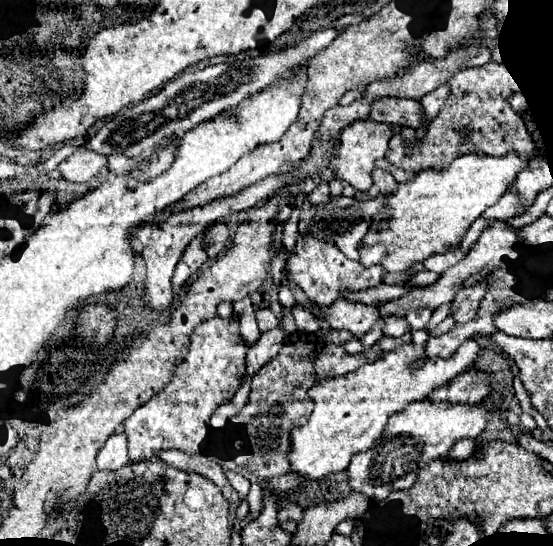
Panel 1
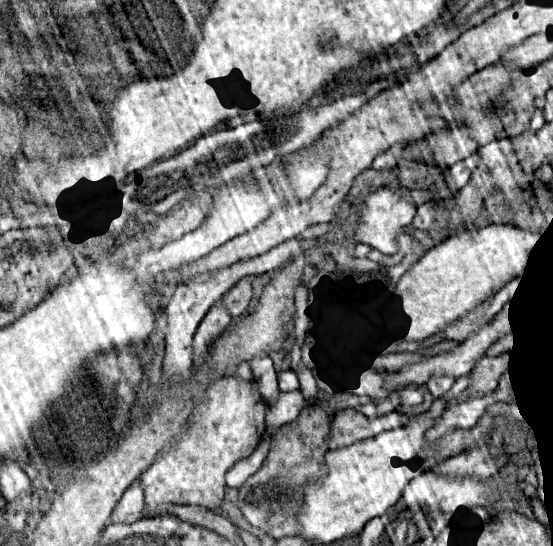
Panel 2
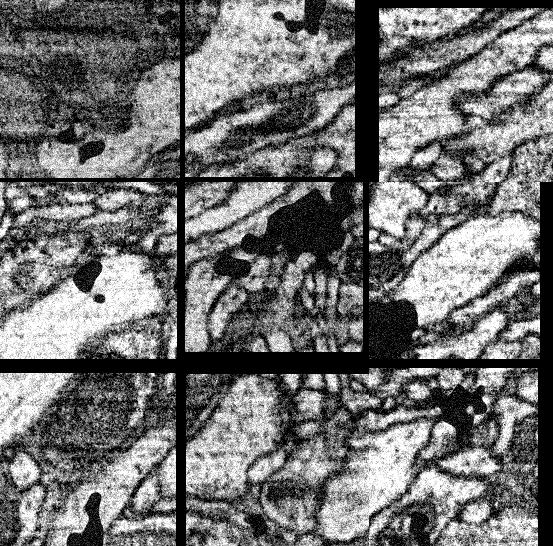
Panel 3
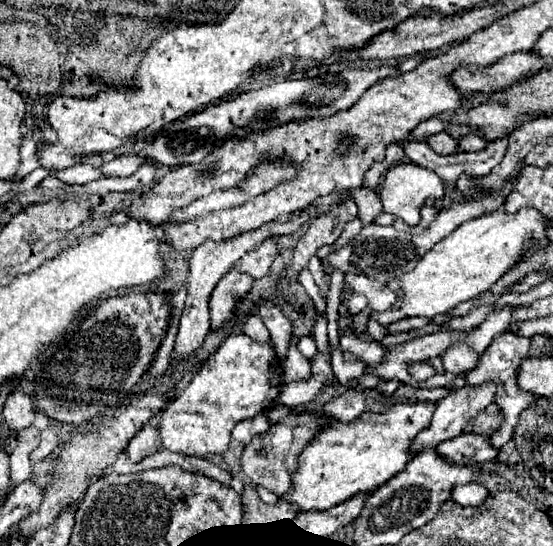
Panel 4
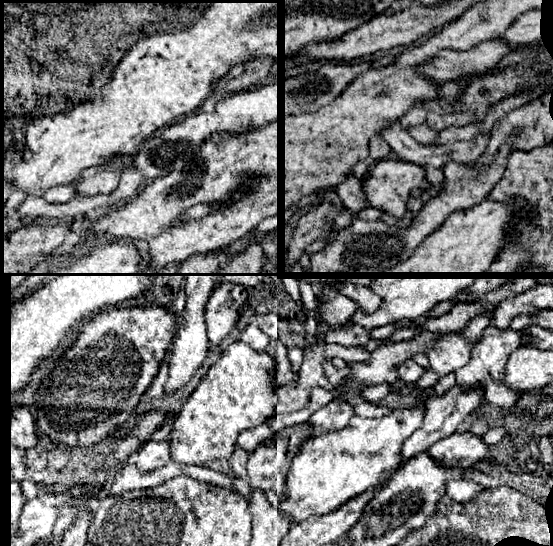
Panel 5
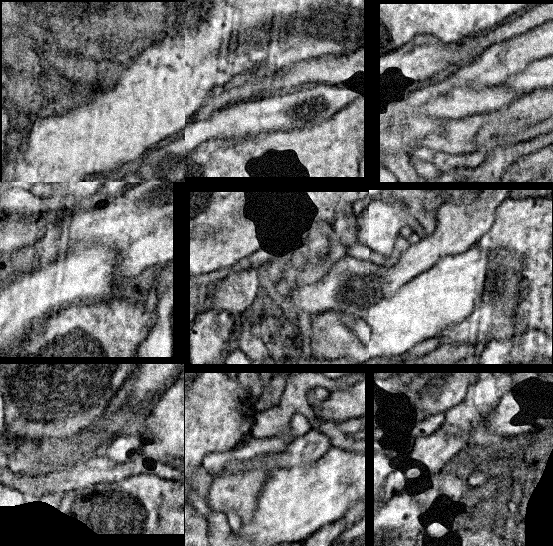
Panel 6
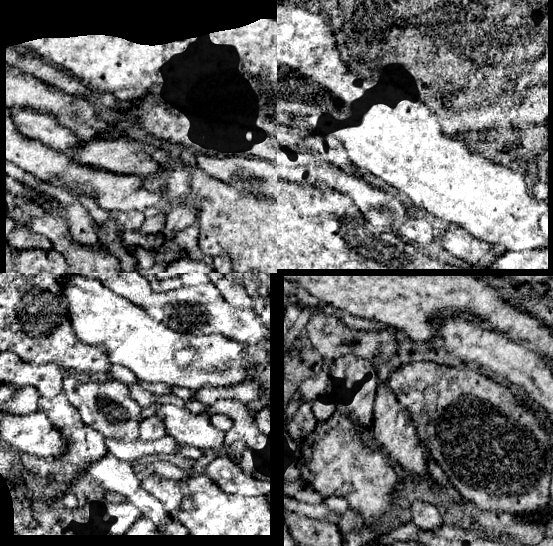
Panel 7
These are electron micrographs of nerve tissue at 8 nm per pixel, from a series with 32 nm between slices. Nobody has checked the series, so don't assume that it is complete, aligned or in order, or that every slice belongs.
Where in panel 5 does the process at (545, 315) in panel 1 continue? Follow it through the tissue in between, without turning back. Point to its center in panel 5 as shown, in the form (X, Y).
(528, 369)

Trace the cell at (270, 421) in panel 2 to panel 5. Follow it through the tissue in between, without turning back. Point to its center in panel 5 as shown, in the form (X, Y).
(285, 376)

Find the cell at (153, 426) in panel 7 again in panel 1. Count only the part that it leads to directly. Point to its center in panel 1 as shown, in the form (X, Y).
(395, 327)

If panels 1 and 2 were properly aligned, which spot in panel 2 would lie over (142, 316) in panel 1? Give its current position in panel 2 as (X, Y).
(164, 372)

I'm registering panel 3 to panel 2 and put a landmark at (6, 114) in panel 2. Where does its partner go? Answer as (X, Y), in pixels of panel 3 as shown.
(30, 93)

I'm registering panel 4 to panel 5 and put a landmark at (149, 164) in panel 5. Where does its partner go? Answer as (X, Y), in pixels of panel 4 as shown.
(168, 152)

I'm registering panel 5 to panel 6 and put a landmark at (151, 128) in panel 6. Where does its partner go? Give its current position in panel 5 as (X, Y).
(146, 118)

